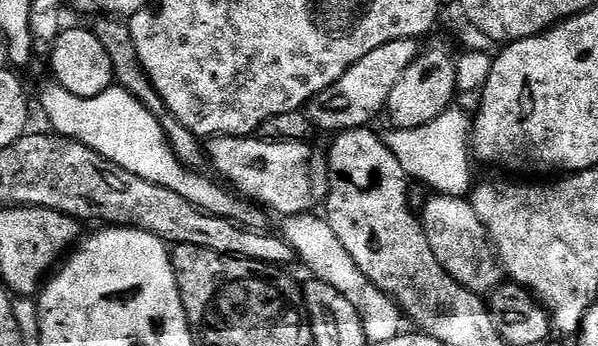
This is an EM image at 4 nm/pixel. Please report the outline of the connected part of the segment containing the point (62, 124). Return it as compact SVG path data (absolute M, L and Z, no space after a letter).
M49 82L40 92L40 108L48 119L47 127L55 135L67 136L69 140L85 144L102 158L114 162L114 166L122 166L122 170L130 170L130 174L138 174L138 178L146 178L146 182L154 182L154 186L174 190L179 197L201 208L203 212L257 230L263 229L263 224L270 219L265 209L247 202L222 187L215 179L207 180L200 176L204 174L185 168L169 147L160 123L126 90L113 86L94 98L78 98L67 92L61 84Z

